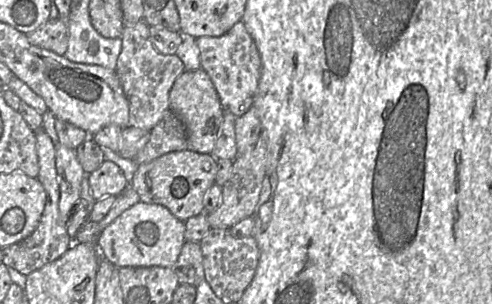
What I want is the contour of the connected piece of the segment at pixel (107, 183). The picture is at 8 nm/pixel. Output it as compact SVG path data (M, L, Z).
M108 160L88 175L88 182L96 200L109 195L118 197L128 187L128 181L122 169Z

